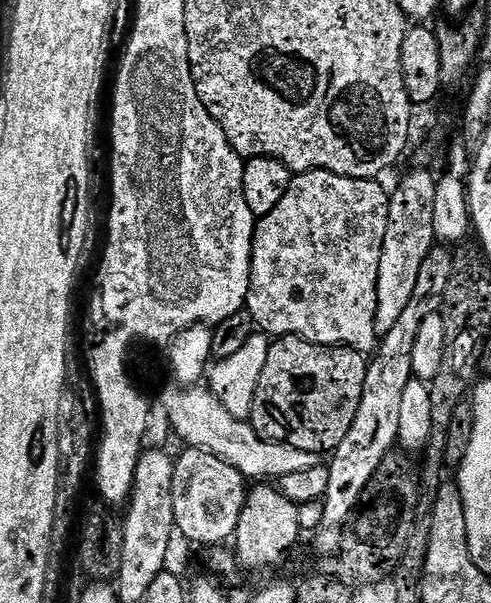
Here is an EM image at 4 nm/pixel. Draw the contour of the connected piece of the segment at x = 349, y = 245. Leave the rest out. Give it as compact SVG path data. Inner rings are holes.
M313 168L311 172L293 175L290 190L286 190L286 198L270 210L270 214L259 217L256 222L256 233L252 239L252 265L250 266L250 290L246 310L252 315L253 325L261 333L272 338L282 336L301 336L315 344L331 344L341 348L353 348L355 352L371 354L376 351L378 333L376 331L376 315L378 314L378 266L382 262L382 242L386 242L386 226L388 225L388 202L390 196L375 179L355 180L349 176L339 176L321 168Z

